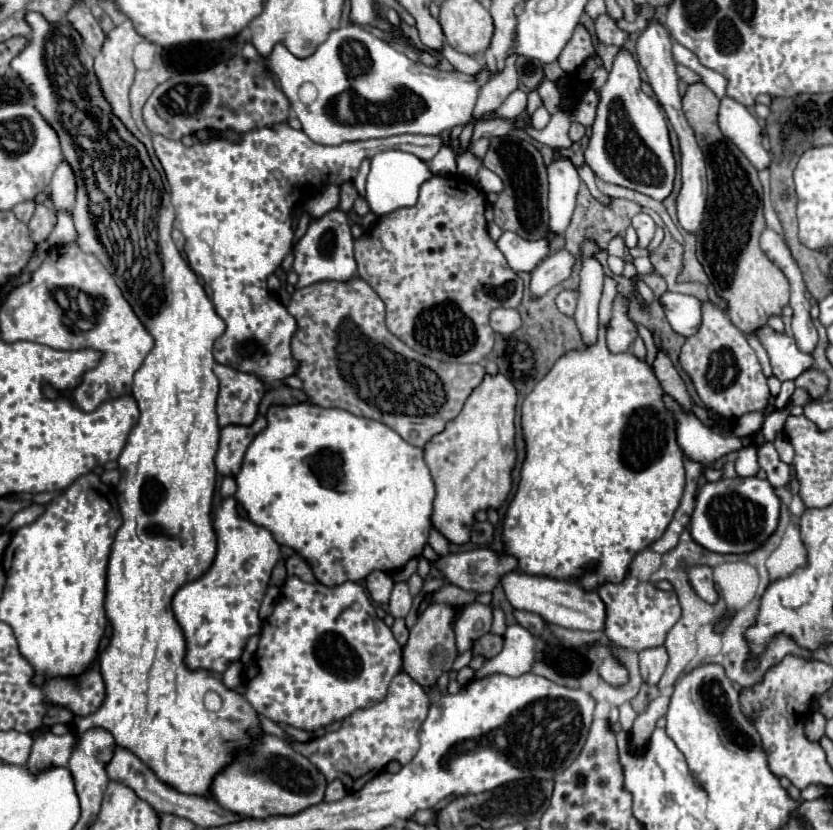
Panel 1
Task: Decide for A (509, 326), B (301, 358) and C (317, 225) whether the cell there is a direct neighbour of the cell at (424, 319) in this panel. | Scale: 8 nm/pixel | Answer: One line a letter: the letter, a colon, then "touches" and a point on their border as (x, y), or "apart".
A: touches (489, 318)
B: touches (402, 340)
C: touches (354, 256)

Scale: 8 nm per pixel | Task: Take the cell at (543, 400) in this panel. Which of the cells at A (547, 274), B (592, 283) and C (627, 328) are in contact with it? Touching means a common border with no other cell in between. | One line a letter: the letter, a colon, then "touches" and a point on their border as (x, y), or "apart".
A: apart
B: touches (596, 339)
C: touches (609, 348)

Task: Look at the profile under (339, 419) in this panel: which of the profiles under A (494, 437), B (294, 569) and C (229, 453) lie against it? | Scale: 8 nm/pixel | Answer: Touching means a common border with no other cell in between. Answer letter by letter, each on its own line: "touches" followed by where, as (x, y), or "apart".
A: touches (432, 504)
B: touches (308, 565)
C: touches (250, 444)

